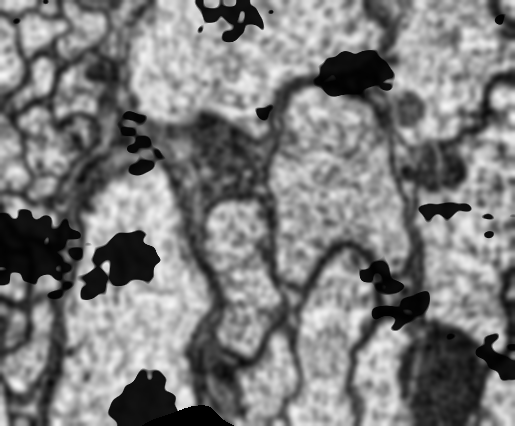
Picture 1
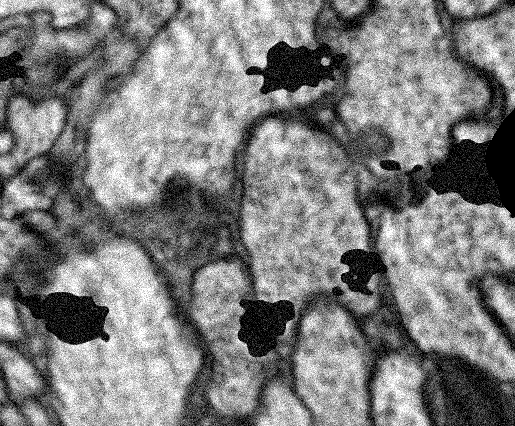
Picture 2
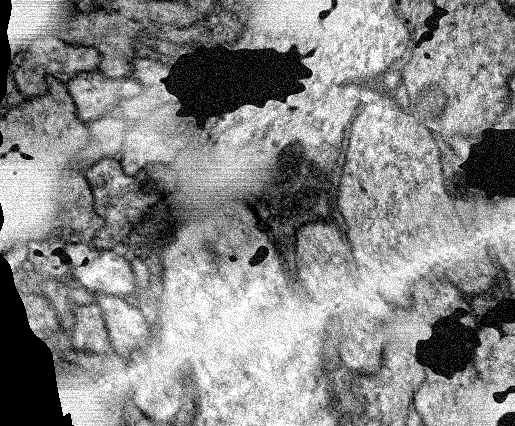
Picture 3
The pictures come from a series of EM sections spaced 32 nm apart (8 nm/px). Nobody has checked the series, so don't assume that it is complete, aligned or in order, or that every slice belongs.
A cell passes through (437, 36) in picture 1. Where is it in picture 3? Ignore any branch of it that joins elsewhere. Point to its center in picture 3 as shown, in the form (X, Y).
(460, 46)

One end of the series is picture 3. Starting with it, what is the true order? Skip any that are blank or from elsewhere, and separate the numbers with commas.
3, 2, 1

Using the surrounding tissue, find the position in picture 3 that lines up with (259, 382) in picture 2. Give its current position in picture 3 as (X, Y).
(380, 338)

